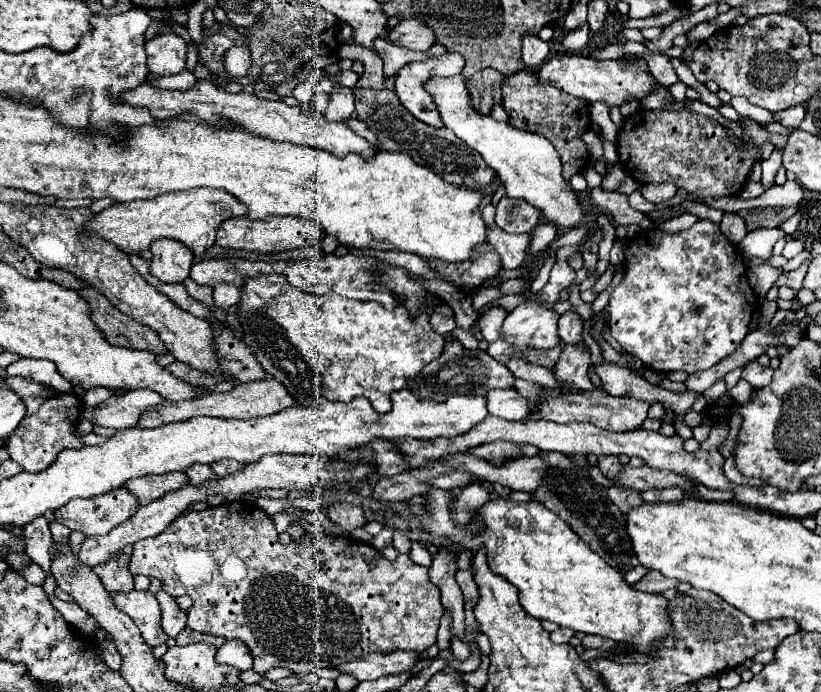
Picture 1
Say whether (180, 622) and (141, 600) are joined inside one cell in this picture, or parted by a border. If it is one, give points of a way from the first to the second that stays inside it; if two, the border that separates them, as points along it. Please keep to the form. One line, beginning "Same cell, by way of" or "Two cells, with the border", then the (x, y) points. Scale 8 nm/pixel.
Two cells, with the border (155, 594), (161, 609), (161, 624), (164, 633), (166, 633), (166, 635), (169, 638)

